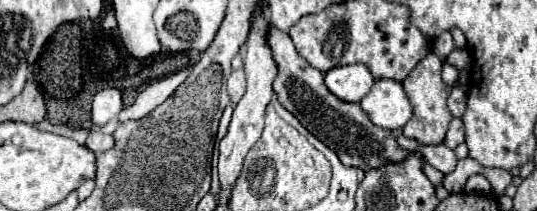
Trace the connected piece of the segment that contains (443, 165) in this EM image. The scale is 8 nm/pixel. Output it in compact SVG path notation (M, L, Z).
M400 135L396 141L398 141L398 143L404 143L408 151L414 149L414 151L424 153L426 161L428 161L432 167L436 167L438 171L442 171L442 173L450 173L450 171L454 171L454 167L456 167L456 161L458 161L458 159L456 159L456 155L454 155L454 151L448 149L444 143L440 143L440 145L418 145L418 143L414 143L412 139L406 139L404 135Z

